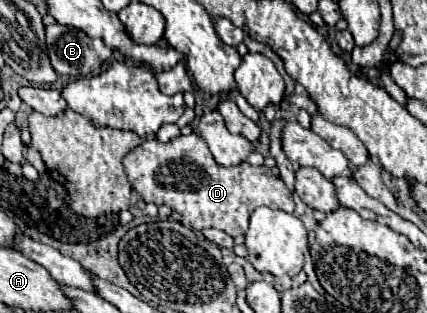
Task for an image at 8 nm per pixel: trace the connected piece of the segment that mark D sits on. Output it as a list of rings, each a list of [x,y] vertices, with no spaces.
[[[190,133],[188,137],[180,135],[168,143],[160,143],[156,139],[140,143],[124,155],[124,171],[130,185],[146,203],[152,201],[158,207],[168,205],[172,211],[180,213],[194,231],[214,227],[226,231],[230,237],[244,235],[250,213],[260,205],[294,213],[292,193],[266,165],[252,167],[244,161],[226,169],[212,159],[208,145],[196,133]]]

